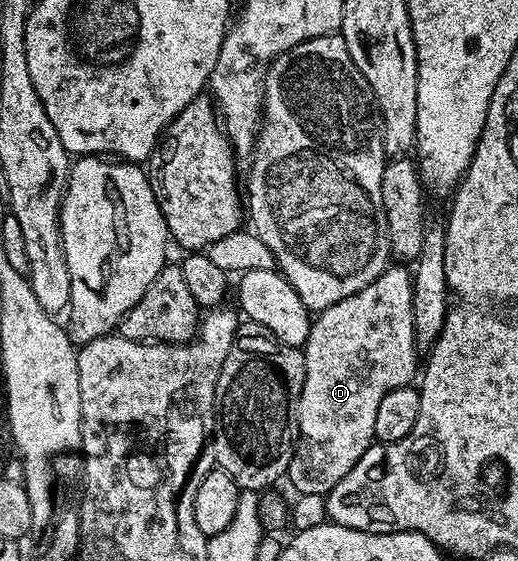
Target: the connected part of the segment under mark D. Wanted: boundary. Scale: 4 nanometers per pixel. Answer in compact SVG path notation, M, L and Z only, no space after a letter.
M396 263L385 271L383 271L374 282L366 289L362 289L358 293L354 293L350 297L346 297L342 301L338 301L334 305L330 305L325 311L319 312L313 318L312 328L308 334L308 340L303 345L304 353L304 384L300 399L297 402L297 421L300 426L300 436L293 451L293 459L289 463L288 472L286 474L287 481L292 482L292 487L296 493L304 494L320 494L327 496L330 489L334 489L334 485L338 485L338 481L342 481L342 477L346 477L346 473L350 473L350 469L362 457L362 453L366 453L366 449L371 447L376 434L374 433L374 420L378 414L378 405L382 402L382 397L386 397L386 393L390 393L399 387L409 386L417 378L418 363L416 367L416 358L418 352L416 350L416 338L414 337L414 309L412 308L412 271L404 268L403 264Z

